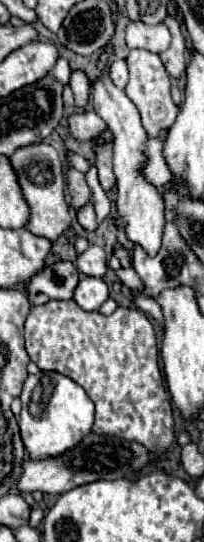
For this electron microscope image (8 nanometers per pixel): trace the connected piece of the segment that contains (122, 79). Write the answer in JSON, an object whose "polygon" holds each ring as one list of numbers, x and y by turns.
{"polygon":[[115,60,115,62,111,62,111,66,109,66,109,70,111,70,111,80,115,82,115,86,117,88,125,88,127,86,127,64,125,64,125,60]]}

